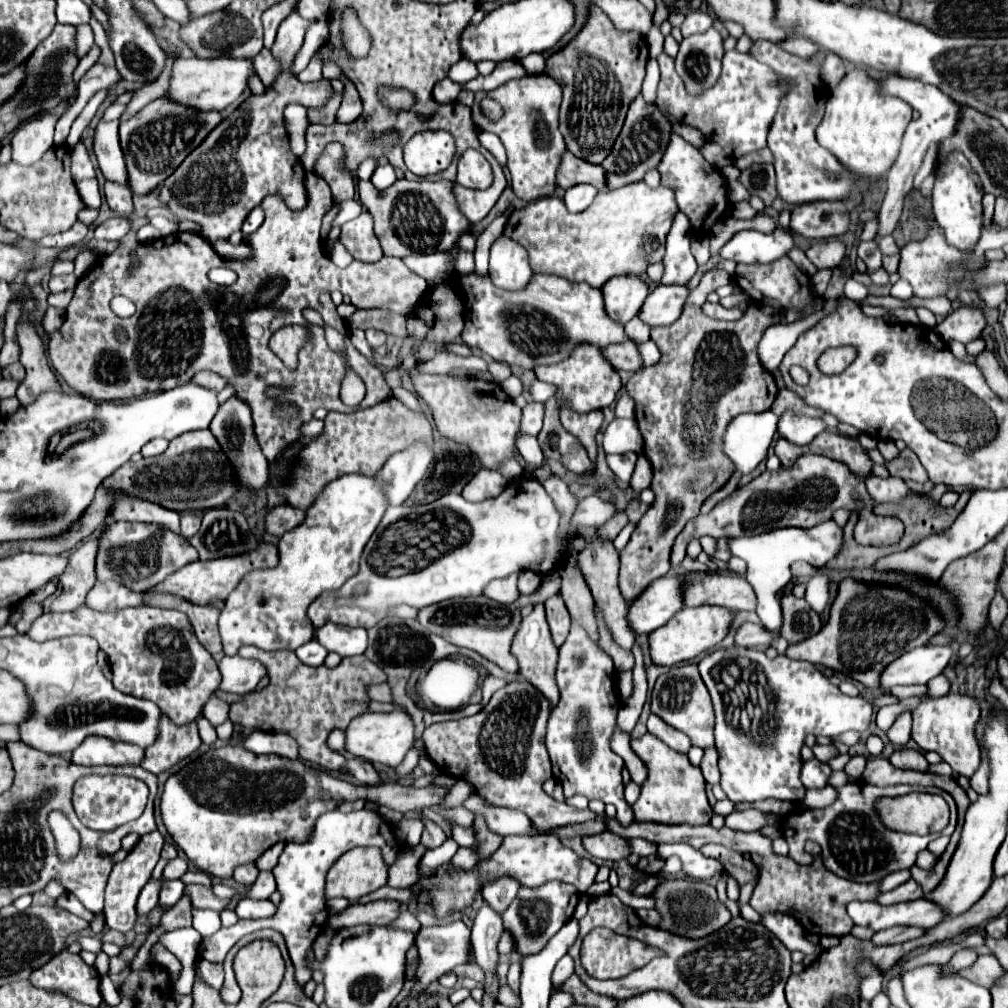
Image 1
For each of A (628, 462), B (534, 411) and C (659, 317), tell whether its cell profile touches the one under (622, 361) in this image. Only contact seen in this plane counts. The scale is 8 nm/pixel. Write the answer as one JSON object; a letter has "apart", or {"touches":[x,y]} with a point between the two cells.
{"A":"apart","B":"apart","C":"apart"}

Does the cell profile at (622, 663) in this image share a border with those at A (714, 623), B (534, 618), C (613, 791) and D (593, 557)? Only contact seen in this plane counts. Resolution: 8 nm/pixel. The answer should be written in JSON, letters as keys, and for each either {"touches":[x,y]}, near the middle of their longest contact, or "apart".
{"A":"apart","B":"apart","C":{"touches":[609,657]},"D":{"touches":[609,632]}}

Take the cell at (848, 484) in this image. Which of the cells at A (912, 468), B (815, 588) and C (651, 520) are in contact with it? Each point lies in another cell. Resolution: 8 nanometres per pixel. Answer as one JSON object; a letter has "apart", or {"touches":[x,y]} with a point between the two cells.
{"A":"apart","B":"apart","C":{"touches":[677,536]}}

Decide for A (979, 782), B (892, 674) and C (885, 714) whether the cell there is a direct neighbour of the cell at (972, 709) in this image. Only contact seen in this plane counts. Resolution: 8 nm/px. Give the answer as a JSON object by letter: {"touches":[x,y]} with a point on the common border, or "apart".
{"A":{"touches":[979,764]},"B":{"touches":[907,685]},"C":{"touches":[908,698]}}

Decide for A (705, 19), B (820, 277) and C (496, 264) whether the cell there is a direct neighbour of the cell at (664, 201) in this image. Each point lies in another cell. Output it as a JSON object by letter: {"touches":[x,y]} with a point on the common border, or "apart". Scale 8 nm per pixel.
{"A":"apart","B":"apart","C":{"touches":[523,249]}}

